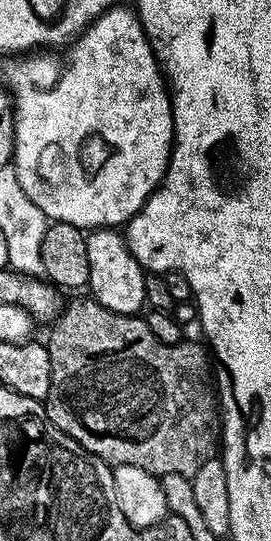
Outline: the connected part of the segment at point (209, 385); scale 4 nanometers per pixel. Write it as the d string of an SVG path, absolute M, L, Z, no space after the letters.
M90 295L76 297L79 297L76 301L66 302L63 312L50 326L51 334L45 337L49 363L53 363L53 379L49 383L49 395L45 402L48 419L67 436L68 441L77 442L86 453L100 457L112 467L117 465L141 467L158 478L169 472L176 472L177 475L188 478L194 477L195 472L204 463L209 463L209 459L216 457L221 449L221 402L217 396L217 385L213 380L213 365L209 360L208 350L202 344L194 345L188 339L182 339L176 345L161 343L156 335L153 335L142 316L117 315L117 311L109 311L109 307L101 307L101 303L97 303Z

